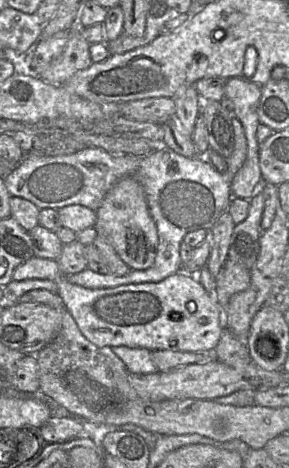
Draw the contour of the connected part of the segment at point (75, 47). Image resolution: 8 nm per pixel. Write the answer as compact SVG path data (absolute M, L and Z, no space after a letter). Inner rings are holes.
M81 28L72 32L63 53L42 73L40 79L51 85L61 86L75 73L85 70L93 63L90 44L81 34Z

